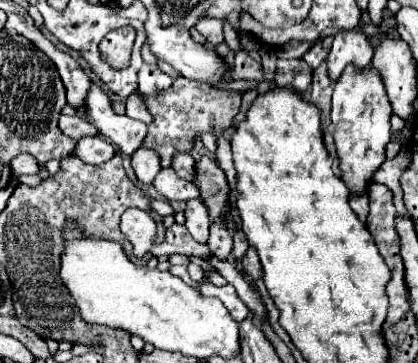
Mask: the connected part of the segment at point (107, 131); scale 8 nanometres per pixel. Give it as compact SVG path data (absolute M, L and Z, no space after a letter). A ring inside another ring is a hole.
M91 83L89 95L85 99L83 117L99 129L101 135L111 139L123 153L131 155L137 151L147 135L147 127L141 121L135 121L127 115L117 115L111 109L109 95L97 85Z

